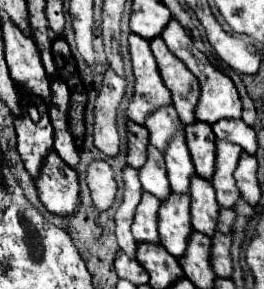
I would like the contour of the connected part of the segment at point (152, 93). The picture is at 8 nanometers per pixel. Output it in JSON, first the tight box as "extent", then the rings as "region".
{"extent":[127,34,171,124],"region":[[[129,34],[129,52],[131,52],[131,64],[135,76],[135,92],[131,104],[127,106],[127,116],[133,122],[143,124],[149,112],[171,104],[171,92],[161,80],[157,62],[145,38],[137,34]]]}

